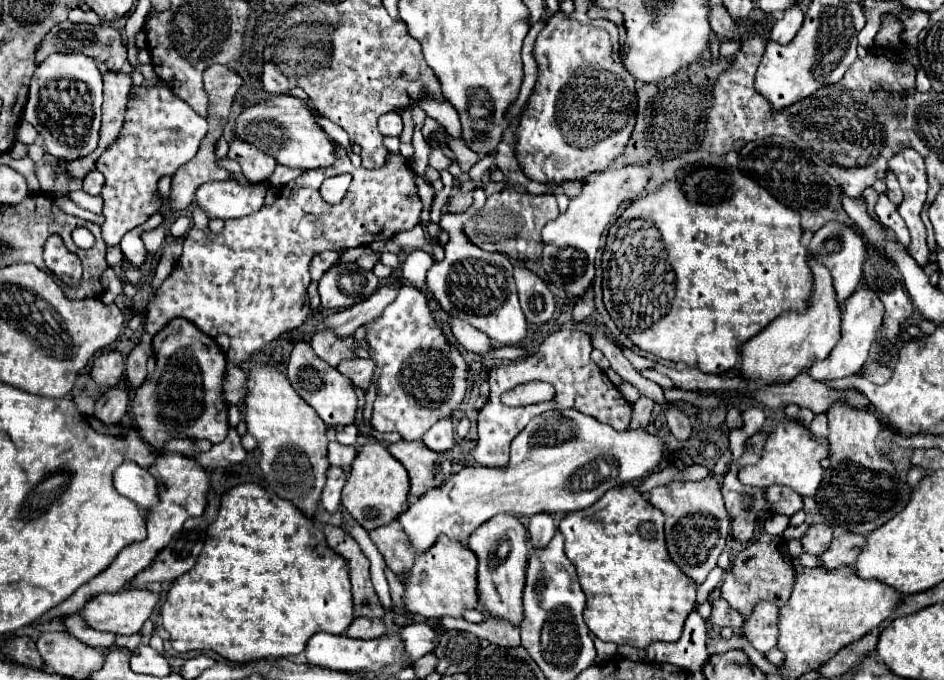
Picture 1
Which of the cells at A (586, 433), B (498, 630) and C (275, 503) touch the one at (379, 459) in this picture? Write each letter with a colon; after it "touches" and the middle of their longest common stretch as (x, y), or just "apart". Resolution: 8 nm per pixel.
A: touches (402, 511)
B: apart
C: apart

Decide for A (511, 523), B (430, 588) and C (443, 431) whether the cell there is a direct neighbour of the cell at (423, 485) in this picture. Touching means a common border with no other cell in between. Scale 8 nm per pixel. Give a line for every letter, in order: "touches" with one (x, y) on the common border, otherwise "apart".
A: apart
B: apart
C: touches (430, 447)

